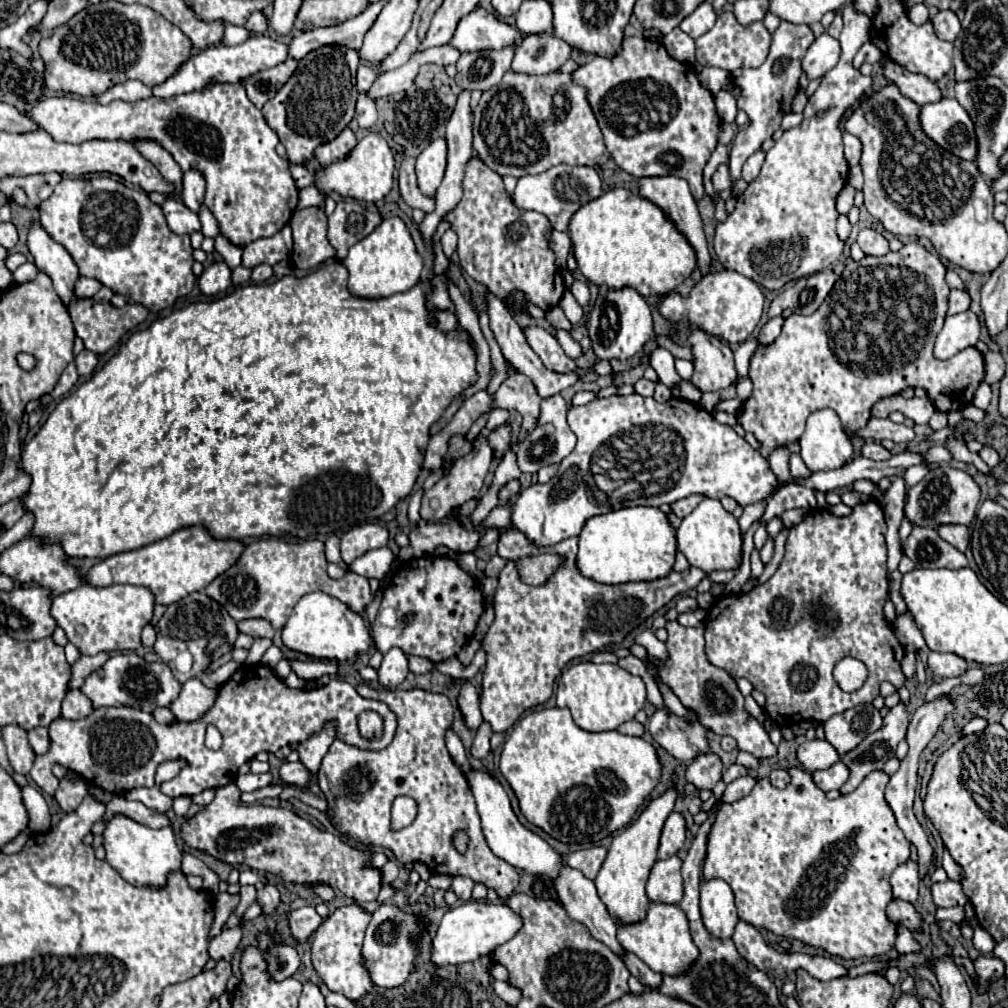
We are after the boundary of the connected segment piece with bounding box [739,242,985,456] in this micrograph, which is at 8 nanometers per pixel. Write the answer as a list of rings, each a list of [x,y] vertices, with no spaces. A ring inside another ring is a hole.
[[[909,242],[899,252],[889,252],[881,258],[865,256],[861,262],[849,262],[817,312],[809,316],[791,314],[783,324],[781,336],[773,344],[761,346],[751,358],[749,378],[753,382],[753,392],[741,408],[739,424],[761,442],[759,452],[767,456],[773,448],[797,442],[813,410],[831,408],[849,430],[863,428],[869,420],[871,406],[879,398],[899,394],[907,386],[923,386],[941,412],[959,410],[963,404],[969,406],[983,380],[983,356],[975,348],[967,348],[949,360],[937,360],[933,356],[935,336],[943,328],[951,292],[945,274],[947,266],[937,254],[929,252],[919,242]],[[837,352],[847,352],[847,362]]]

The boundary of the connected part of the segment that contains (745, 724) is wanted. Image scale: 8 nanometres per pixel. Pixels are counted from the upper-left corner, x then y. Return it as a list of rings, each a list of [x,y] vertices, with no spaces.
[[[667,622],[665,628],[669,632],[669,662],[665,666],[659,666],[661,680],[679,696],[685,708],[693,710],[699,716],[705,728],[721,736],[733,736],[739,750],[745,750],[755,758],[773,758],[777,754],[777,746],[769,740],[767,730],[743,710],[743,696],[737,690],[735,680],[725,670],[719,670],[717,666],[711,666],[711,662],[707,662],[703,628],[685,628],[679,622]]]

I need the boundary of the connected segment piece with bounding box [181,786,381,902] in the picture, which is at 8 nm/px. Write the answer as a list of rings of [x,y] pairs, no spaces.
[[[223,786],[215,800],[197,812],[181,828],[181,836],[191,848],[199,848],[231,866],[247,864],[253,870],[271,872],[293,884],[327,884],[339,888],[355,902],[377,900],[381,888],[381,870],[369,866],[371,852],[345,844],[337,834],[315,828],[309,820],[287,808],[247,806],[239,800],[237,786]]]

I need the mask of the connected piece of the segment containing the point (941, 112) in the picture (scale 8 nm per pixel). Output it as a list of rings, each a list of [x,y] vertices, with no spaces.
[[[943,98],[941,102],[921,106],[919,118],[925,134],[939,146],[961,160],[977,160],[979,144],[975,124],[955,98]]]

